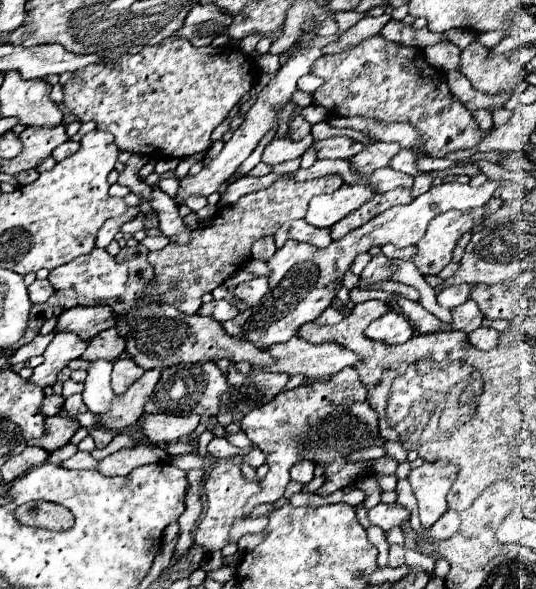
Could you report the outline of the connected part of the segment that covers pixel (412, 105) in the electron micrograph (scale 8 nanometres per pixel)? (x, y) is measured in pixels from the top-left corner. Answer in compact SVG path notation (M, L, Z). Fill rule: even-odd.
M371 36L345 54L321 56L313 64L313 74L325 82L313 92L313 104L327 108L333 116L375 118L379 122L409 122L425 140L427 154L445 158L451 152L475 148L485 132L473 114L451 94L447 74L425 62L421 48L399 46Z

